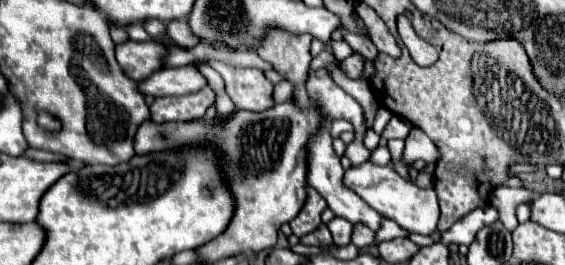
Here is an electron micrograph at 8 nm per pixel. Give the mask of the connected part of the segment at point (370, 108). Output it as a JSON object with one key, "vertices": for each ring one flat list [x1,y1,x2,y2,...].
{"vertices":[[325,65,327,71,331,73,333,81,337,85,341,85,353,99,357,99,363,107,365,107,365,119,367,119,367,127,373,125,373,119,375,119,375,113,377,113,377,107,373,105,373,93,371,93,371,87,367,81,363,79,349,79,347,75,343,75,343,71,337,67,337,65]]}

